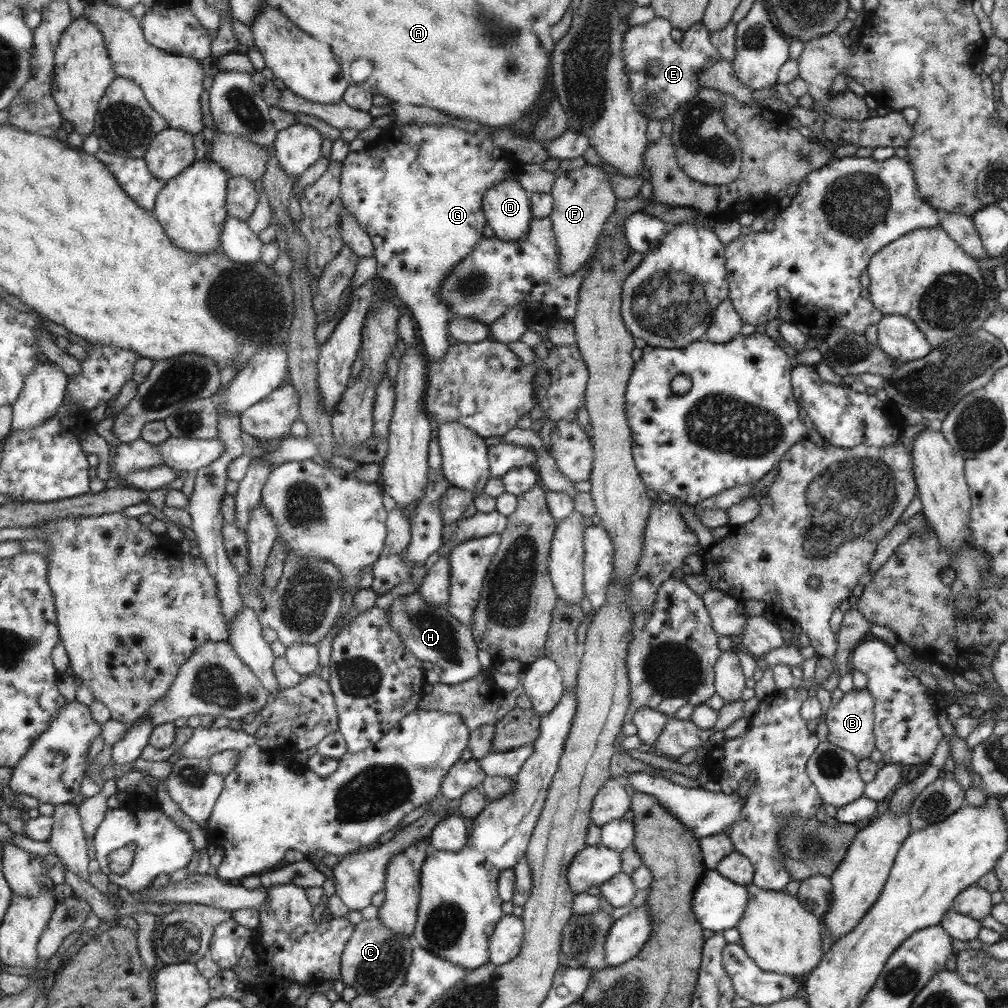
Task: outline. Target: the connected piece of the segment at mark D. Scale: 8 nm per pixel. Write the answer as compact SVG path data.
M500 180L488 188L482 196L482 211L499 240L527 238L533 217L531 196L516 180Z

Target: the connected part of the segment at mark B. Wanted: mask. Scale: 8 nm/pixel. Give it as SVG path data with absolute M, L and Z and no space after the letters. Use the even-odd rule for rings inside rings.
M866 688L851 689L843 693L841 699L832 704L825 711L825 724L827 725L827 744L837 745L837 748L851 752L857 760L869 758L869 753L875 746L874 725L874 698Z

